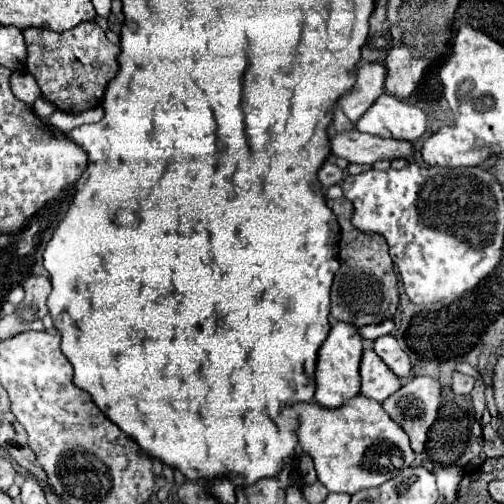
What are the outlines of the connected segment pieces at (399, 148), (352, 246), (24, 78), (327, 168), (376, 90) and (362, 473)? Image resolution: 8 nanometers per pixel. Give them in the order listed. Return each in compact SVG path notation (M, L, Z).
M358 129L336 133L334 137L330 137L330 155L342 157L350 163L372 165L382 159L412 159L412 153L412 145L406 141L382 139L376 135L360 133Z
M326 199L326 205L332 209L332 213L338 219L340 225L340 269L334 273L332 293L330 293L330 307L336 321L350 323L354 327L364 327L370 323L382 323L386 319L392 319L398 309L398 277L394 273L392 259L388 255L388 245L382 237L374 235L362 235L356 233L352 227L352 205L350 201L342 199Z
M20 71L20 73L12 73L12 91L14 95L28 103L28 105L34 105L34 101L40 97L40 87L36 83L36 79L28 73L28 71Z
M324 163L322 167L320 167L320 171L318 171L318 181L320 181L320 185L326 189L326 187L330 187L330 185L336 185L336 183L340 183L344 179L344 173L338 169L338 165L334 165L334 163Z
M360 63L356 69L356 83L354 87L338 99L340 109L344 115L356 123L364 111L384 93L384 79L386 67L382 63Z
M356 395L338 409L324 409L312 403L298 403L298 439L302 449L314 459L318 481L336 493L354 495L362 489L378 487L390 477L396 477L402 469L414 461L408 435L398 423L390 421L390 415L380 403Z

